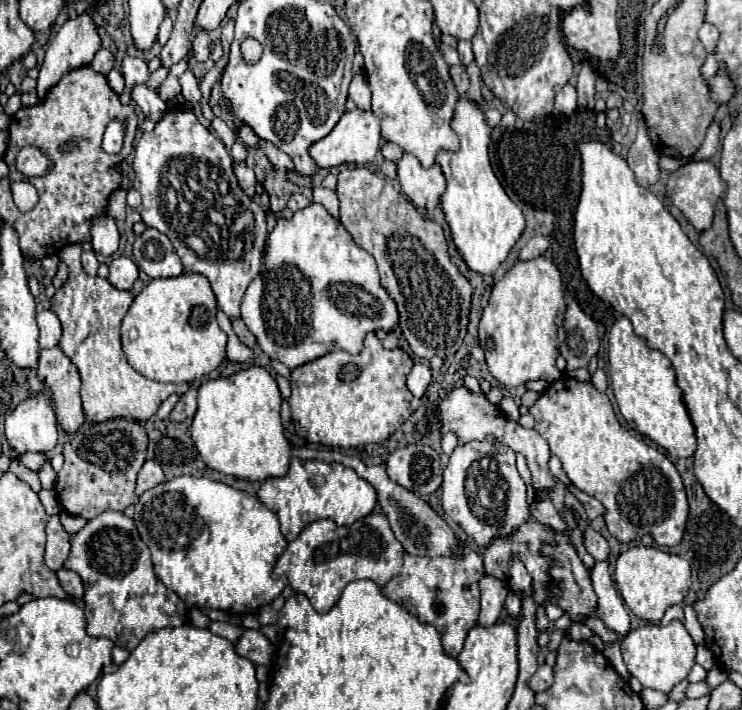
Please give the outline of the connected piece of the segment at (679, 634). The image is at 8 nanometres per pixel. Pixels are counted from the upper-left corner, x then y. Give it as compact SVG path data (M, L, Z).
M672 621L670 625L642 625L638 629L628 631L626 639L620 645L624 663L632 677L636 677L644 689L656 689L662 693L670 693L676 683L686 679L690 669L694 667L696 645L684 625L680 621Z

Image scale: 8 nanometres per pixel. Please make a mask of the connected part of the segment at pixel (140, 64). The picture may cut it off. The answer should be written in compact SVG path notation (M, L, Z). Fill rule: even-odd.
M126 55L122 59L120 71L122 71L122 77L126 81L126 87L138 85L138 83L146 83L148 75L150 75L148 67L146 67L146 61L140 59L140 57L132 57L132 55Z

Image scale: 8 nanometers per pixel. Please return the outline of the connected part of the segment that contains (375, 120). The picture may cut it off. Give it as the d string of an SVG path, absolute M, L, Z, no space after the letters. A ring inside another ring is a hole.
M354 109L350 113L344 113L340 121L336 123L336 127L330 131L330 135L326 135L326 139L320 139L318 143L314 143L314 147L310 147L312 159L320 167L334 167L342 163L366 165L374 161L380 149L380 129L382 129L380 121L382 119L378 115L374 115L372 111L364 111L364 109Z

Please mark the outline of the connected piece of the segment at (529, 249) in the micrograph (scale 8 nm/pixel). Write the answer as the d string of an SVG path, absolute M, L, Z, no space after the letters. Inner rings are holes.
M536 235L536 237L532 237L528 243L526 243L526 247L520 251L520 261L530 261L530 259L536 259L536 257L540 257L540 255L544 255L548 253L548 250L551 246L551 242L546 239L546 237L542 237L542 235Z

